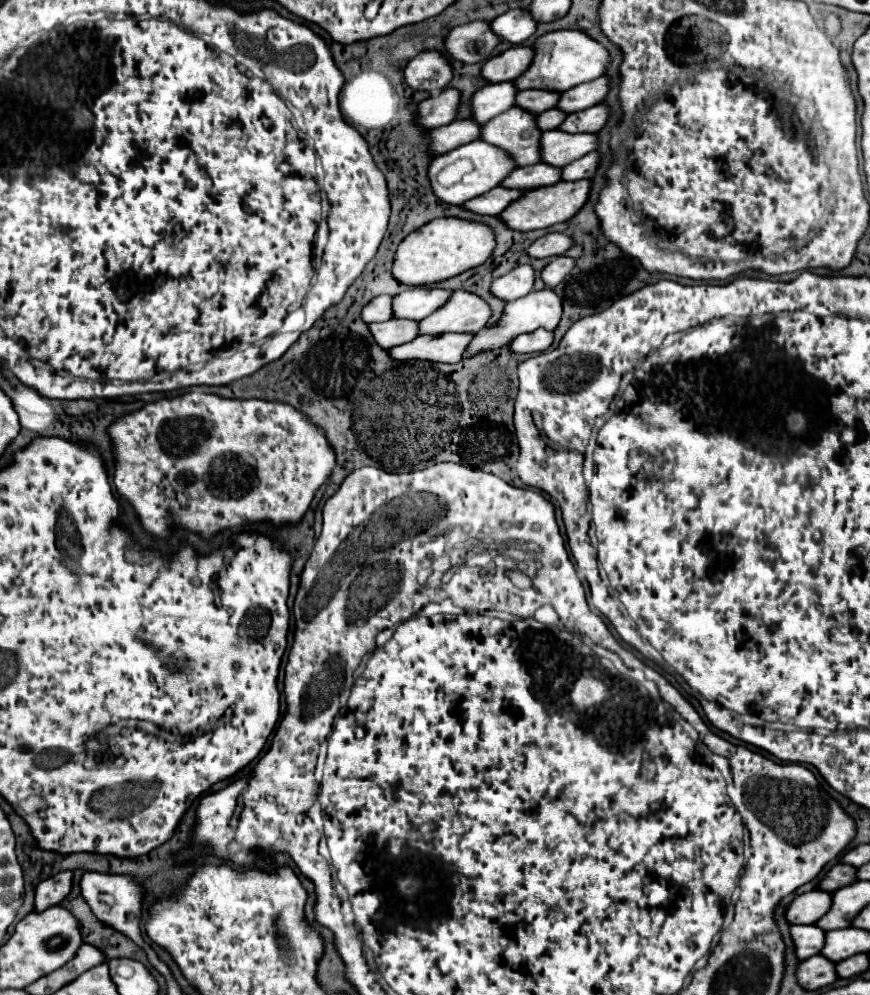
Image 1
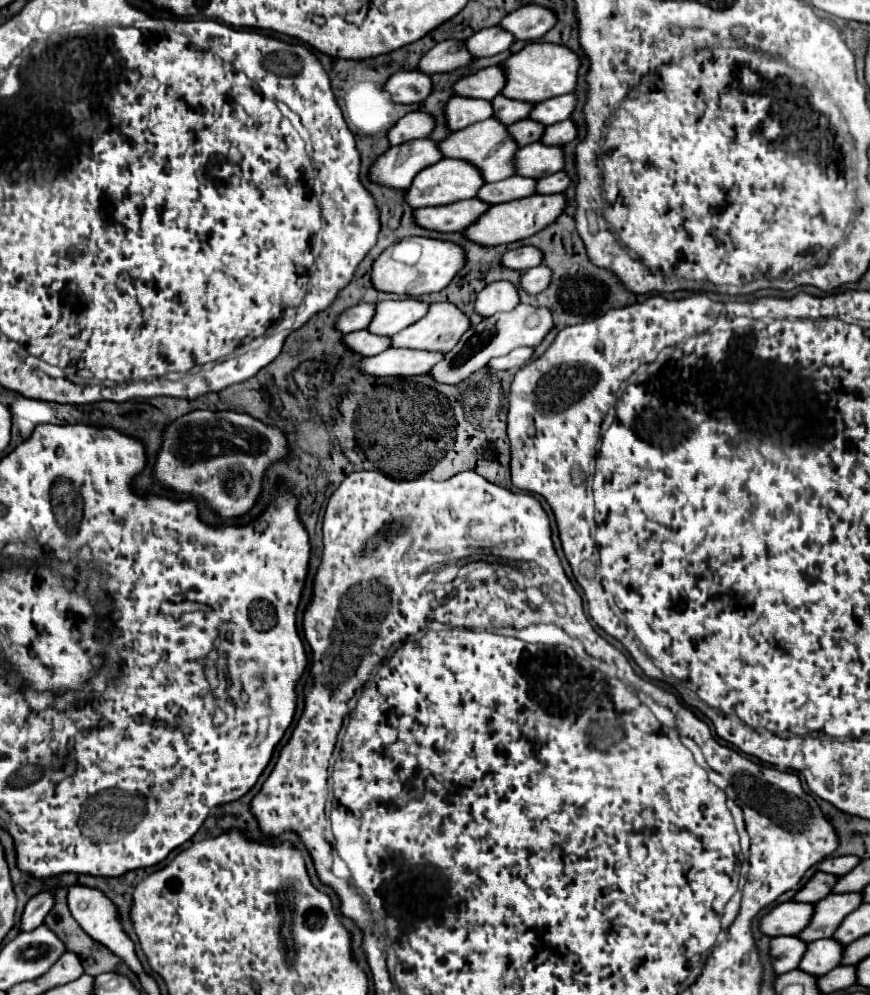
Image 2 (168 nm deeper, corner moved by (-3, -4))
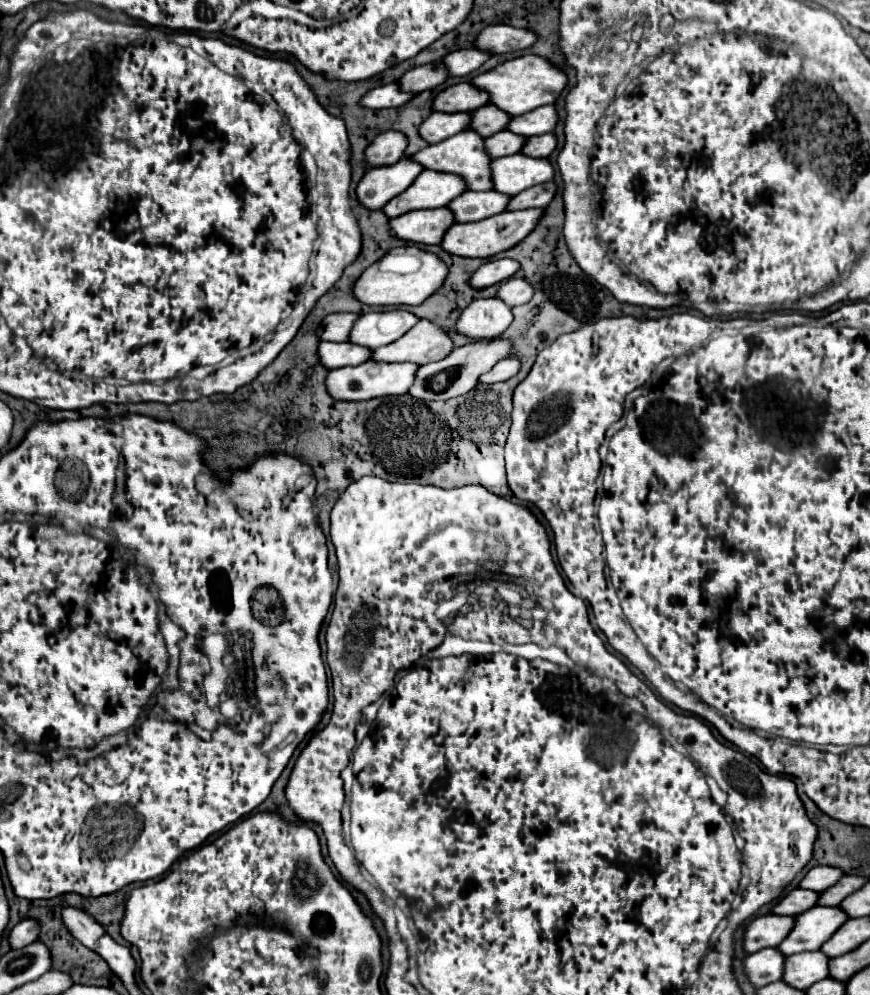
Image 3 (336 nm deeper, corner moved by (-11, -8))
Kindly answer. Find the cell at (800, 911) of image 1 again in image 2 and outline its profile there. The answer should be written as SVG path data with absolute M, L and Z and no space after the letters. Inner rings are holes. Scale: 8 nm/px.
M783 902L775 906L761 920L761 932L769 936L795 936L799 934L813 916L813 904L805 902Z

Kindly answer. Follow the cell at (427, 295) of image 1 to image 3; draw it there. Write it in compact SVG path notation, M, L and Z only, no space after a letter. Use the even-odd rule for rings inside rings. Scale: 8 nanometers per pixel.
M405 310L391 312L369 312L355 320L349 342L365 348L379 348L395 342L403 332L417 324L417 316Z

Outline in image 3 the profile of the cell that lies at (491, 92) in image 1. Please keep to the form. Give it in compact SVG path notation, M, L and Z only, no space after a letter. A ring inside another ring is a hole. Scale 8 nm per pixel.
M433 112L419 126L419 136L427 144L437 144L441 140L447 140L449 136L455 136L457 132L465 130L467 126L469 126L469 114L467 112L457 112L457 114Z

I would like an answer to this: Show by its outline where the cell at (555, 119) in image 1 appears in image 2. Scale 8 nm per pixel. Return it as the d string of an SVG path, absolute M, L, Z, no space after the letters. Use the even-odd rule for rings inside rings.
M519 120L509 126L509 134L517 140L517 144L527 146L531 142L539 142L543 138L545 124L535 124L533 120Z

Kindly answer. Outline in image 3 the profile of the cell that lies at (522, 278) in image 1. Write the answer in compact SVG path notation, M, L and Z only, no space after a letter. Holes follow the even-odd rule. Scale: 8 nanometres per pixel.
M497 298L473 300L459 316L455 332L471 340L489 340L501 336L513 322L511 308Z

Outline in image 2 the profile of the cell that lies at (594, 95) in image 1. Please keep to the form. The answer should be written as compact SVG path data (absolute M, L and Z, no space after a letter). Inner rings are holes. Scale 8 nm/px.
M563 94L563 96L549 98L549 100L535 104L529 118L537 120L545 126L551 126L551 124L557 124L557 122L569 118L573 114L575 106L577 106L577 96L575 94Z

